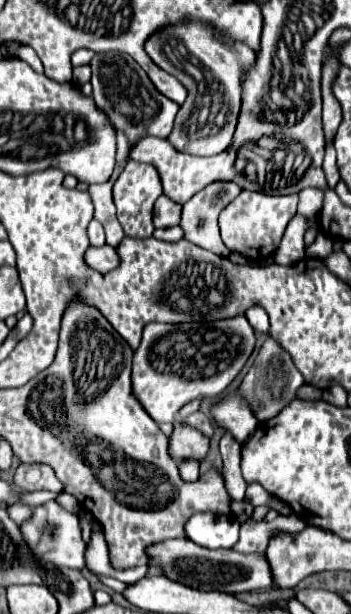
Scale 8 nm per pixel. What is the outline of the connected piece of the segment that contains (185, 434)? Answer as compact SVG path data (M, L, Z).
M175 421L173 425L175 425L175 431L169 439L169 451L171 451L173 459L177 459L177 461L187 459L187 457L193 457L197 461L203 459L209 449L209 437L201 435L193 427L181 425L181 421Z

